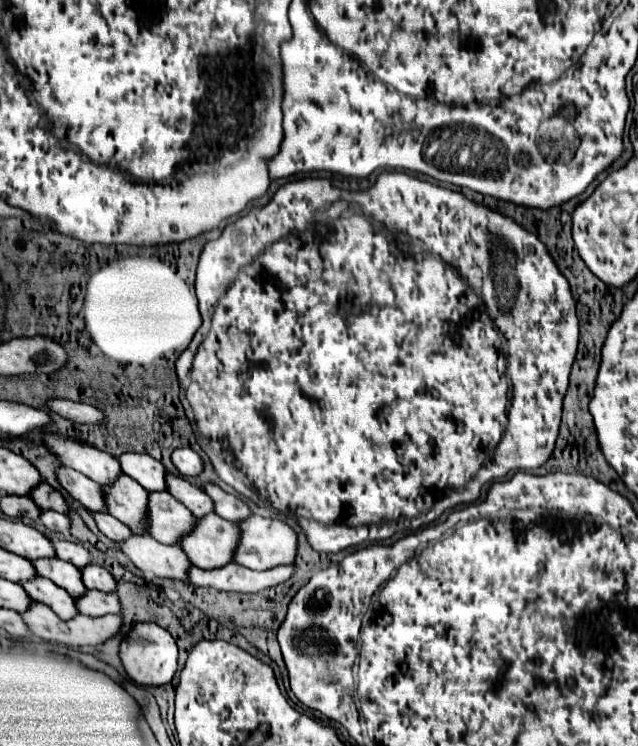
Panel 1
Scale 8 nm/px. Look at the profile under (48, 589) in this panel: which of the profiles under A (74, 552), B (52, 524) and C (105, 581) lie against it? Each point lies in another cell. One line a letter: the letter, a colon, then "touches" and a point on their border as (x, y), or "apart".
A: apart
B: apart
C: apart

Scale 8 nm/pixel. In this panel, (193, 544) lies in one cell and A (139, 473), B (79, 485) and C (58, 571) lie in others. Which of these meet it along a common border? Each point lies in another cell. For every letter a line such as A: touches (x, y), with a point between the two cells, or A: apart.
A: apart
B: apart
C: apart

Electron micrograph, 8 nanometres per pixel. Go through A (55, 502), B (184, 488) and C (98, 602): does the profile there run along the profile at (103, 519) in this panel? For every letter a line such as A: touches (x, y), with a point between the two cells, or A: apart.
A: apart
B: apart
C: apart

